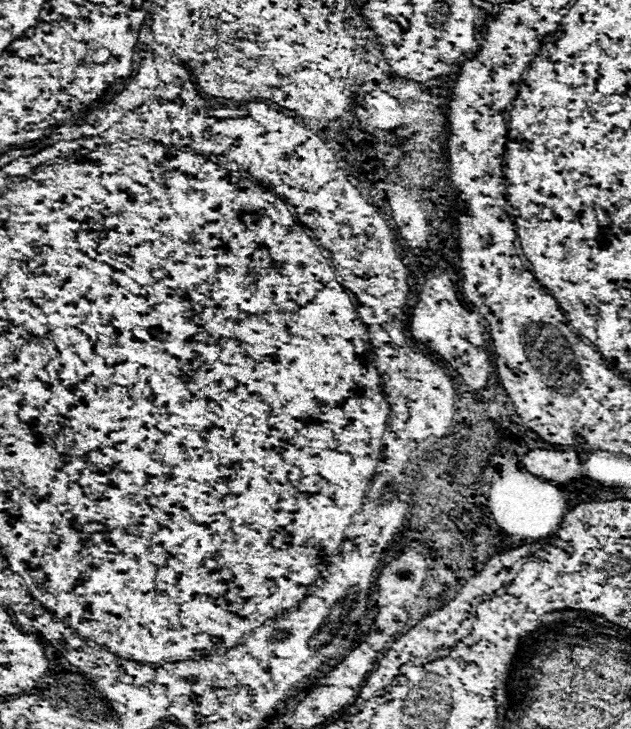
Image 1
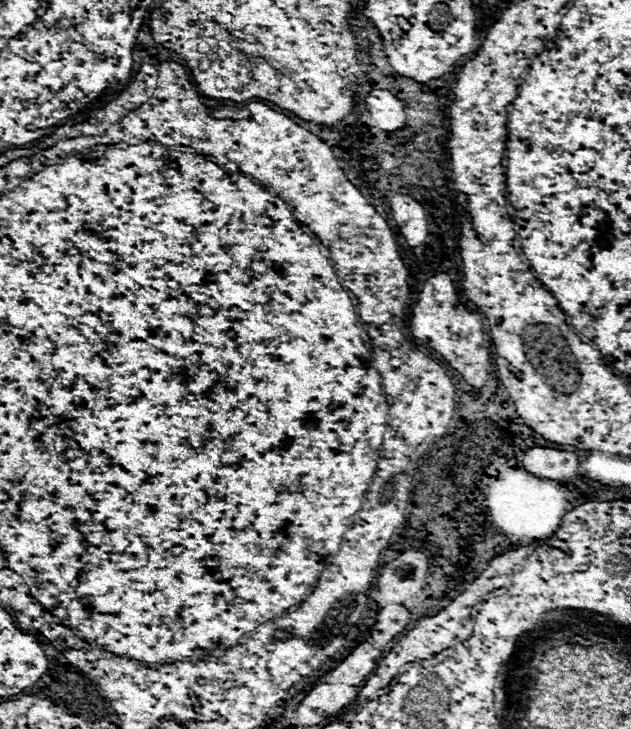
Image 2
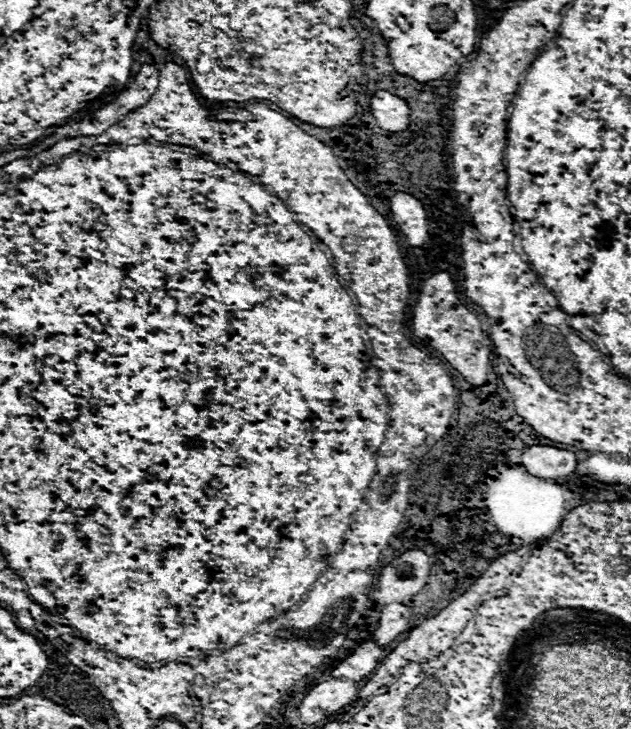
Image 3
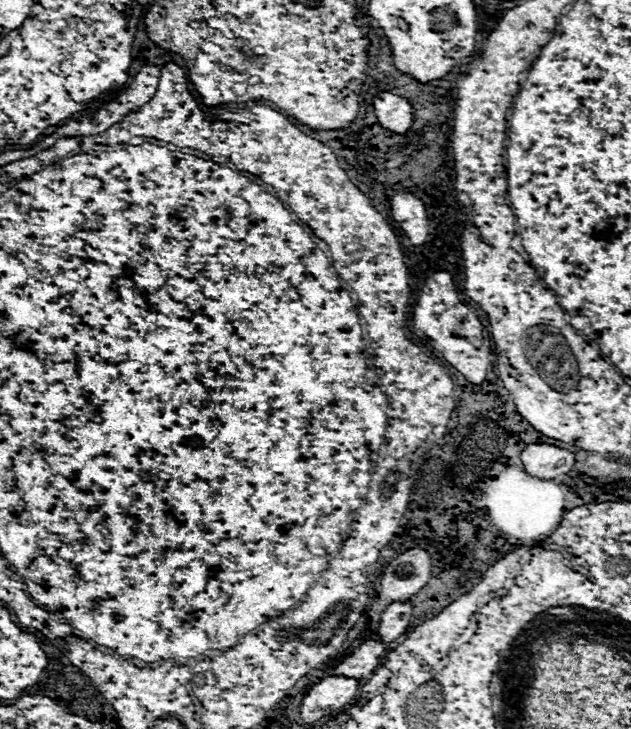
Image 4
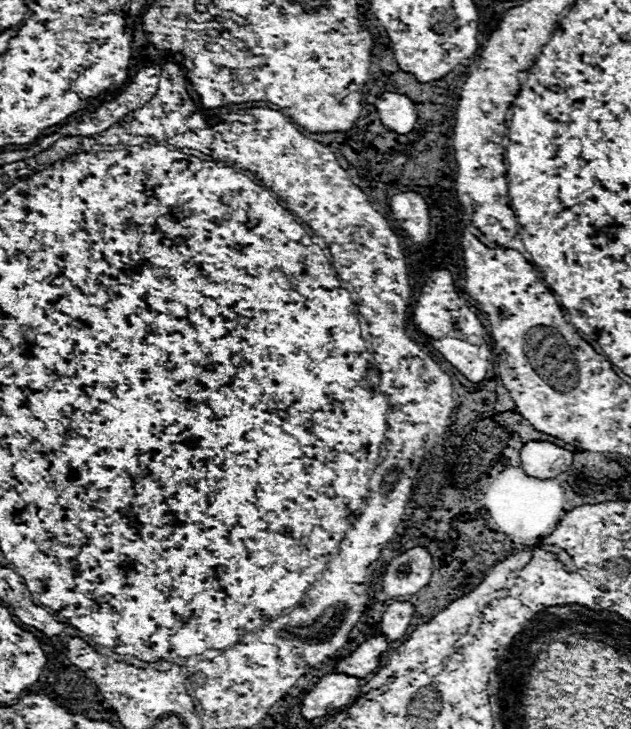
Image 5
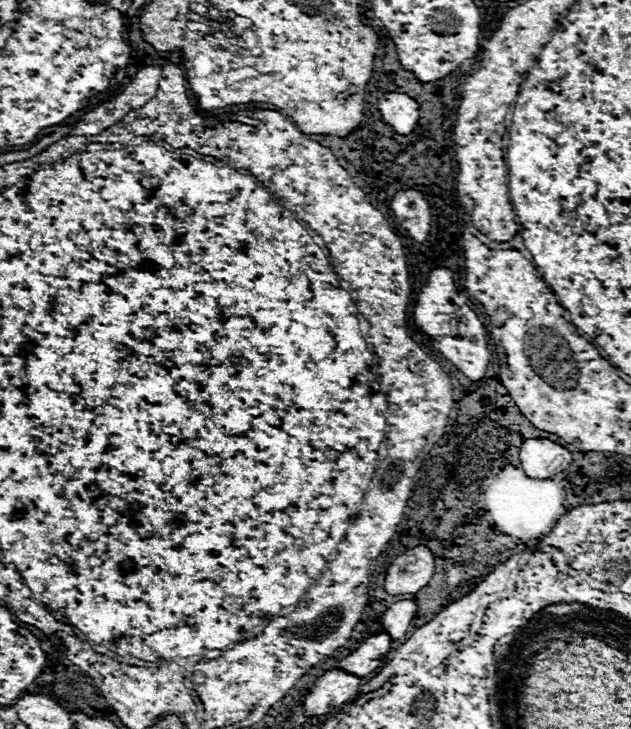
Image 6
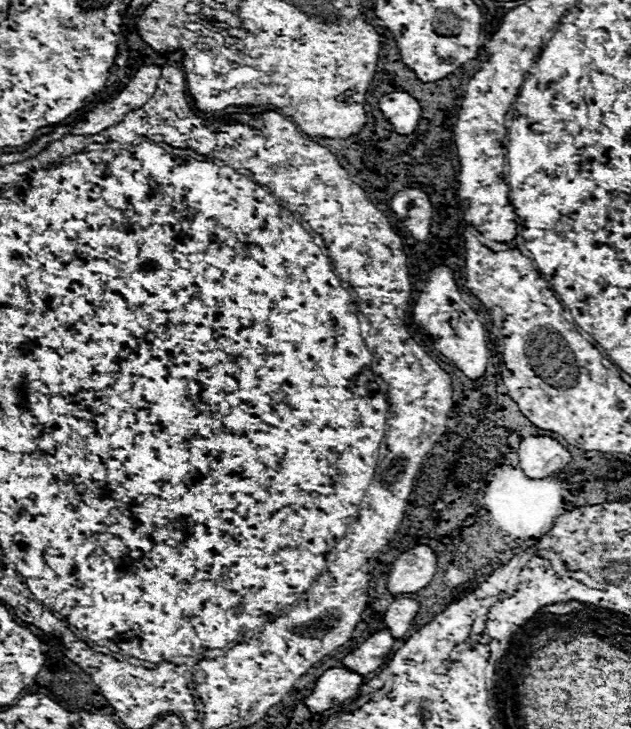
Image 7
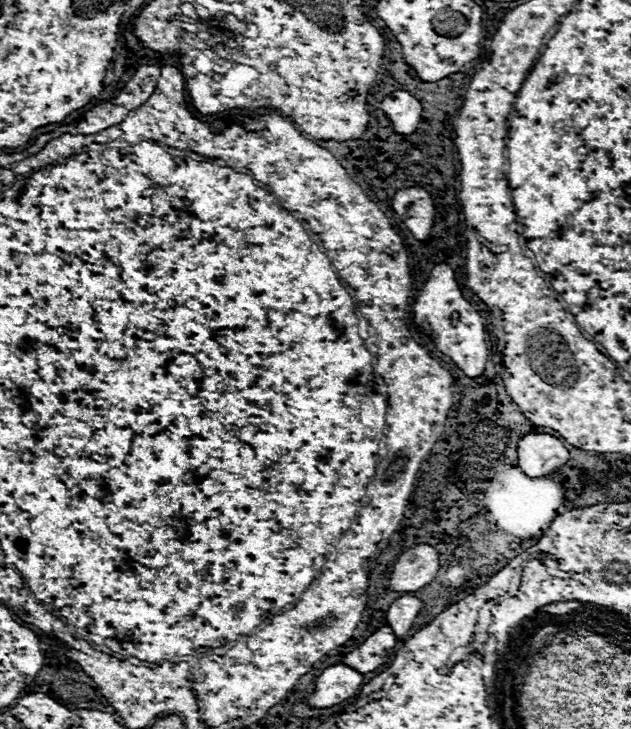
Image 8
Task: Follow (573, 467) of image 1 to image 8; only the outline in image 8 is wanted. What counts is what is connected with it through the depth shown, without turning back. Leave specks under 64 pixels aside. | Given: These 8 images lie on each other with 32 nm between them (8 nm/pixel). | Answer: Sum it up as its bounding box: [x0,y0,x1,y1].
[518,432,570,478]

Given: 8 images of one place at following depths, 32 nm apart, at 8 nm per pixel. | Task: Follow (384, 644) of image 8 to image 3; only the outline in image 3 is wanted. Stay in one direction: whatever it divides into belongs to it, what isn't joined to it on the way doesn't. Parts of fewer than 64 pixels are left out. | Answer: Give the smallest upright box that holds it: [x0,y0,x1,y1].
[332,642,386,682]

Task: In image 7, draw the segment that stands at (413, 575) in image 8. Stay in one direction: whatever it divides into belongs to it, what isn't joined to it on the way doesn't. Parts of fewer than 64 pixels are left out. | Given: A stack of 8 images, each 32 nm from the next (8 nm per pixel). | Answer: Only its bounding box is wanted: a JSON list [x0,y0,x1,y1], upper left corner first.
[386,544,436,594]

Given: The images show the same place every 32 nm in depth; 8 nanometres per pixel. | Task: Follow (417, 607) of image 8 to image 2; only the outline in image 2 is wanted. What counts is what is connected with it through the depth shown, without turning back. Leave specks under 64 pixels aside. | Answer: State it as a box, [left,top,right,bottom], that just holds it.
[370,604,410,648]

